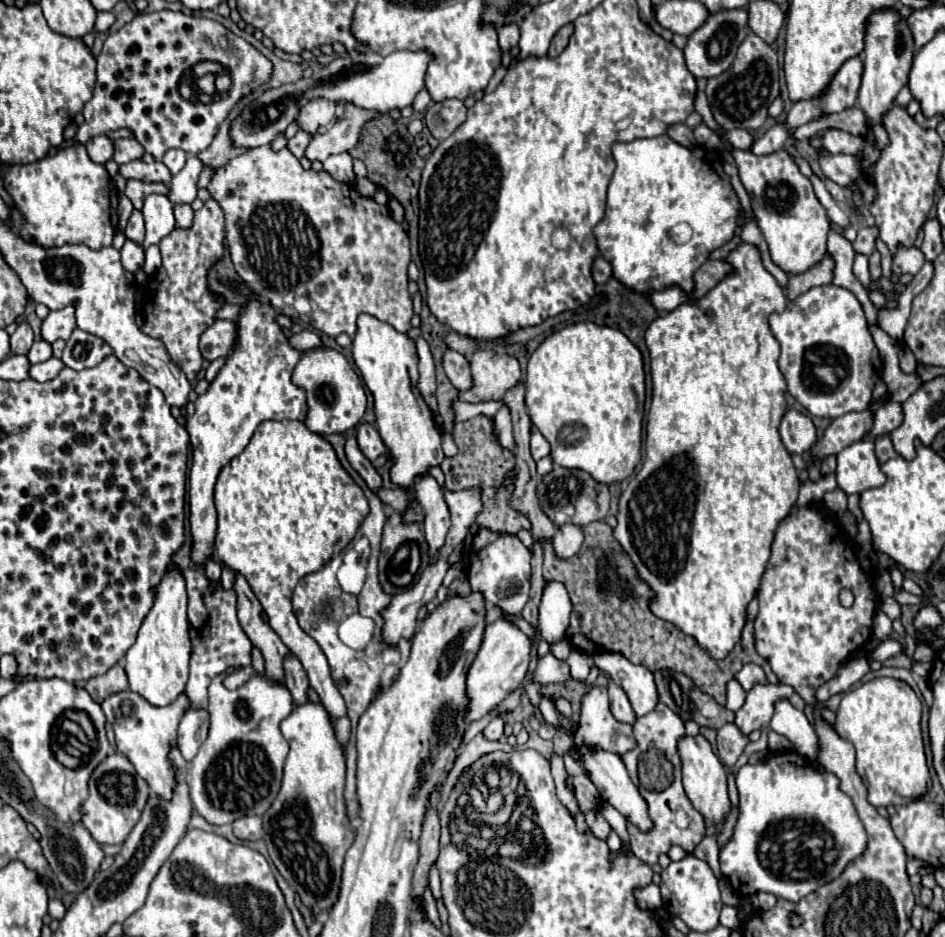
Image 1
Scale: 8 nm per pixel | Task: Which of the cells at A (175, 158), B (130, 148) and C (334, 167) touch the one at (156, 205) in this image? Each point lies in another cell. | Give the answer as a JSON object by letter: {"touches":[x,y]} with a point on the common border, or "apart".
{"A":"apart","B":"apart","C":"apart"}

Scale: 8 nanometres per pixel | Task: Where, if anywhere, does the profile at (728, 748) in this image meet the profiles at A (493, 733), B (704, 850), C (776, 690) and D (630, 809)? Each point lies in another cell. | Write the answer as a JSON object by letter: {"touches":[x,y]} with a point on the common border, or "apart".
{"A":"apart","B":"apart","C":{"touches":[741,728]},"D":"apart"}

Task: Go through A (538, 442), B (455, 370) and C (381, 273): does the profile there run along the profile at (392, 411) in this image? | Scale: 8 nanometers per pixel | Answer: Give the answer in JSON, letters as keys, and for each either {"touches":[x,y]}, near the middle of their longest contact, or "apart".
{"A":"apart","B":"apart","C":{"touches":[378,319]}}

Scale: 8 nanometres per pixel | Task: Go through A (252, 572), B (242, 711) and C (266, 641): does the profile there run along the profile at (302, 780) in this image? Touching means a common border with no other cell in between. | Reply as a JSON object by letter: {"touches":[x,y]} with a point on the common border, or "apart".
{"A":{"touches":[332,722]},"B":{"touches":[284,760]},"C":"apart"}

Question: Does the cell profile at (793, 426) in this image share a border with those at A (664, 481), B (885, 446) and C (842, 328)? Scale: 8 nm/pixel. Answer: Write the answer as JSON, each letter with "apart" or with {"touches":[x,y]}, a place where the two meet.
{"A":{"touches":[779,434]},"B":"apart","C":{"touches":[805,412]}}

